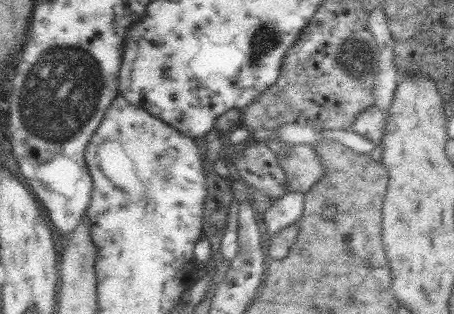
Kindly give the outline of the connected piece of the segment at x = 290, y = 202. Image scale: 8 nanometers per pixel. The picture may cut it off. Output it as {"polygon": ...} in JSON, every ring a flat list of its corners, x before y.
{"polygon":[[292,191,273,202,272,210,266,212,263,231,271,238,286,226,292,226,302,218,305,205,305,194]]}

